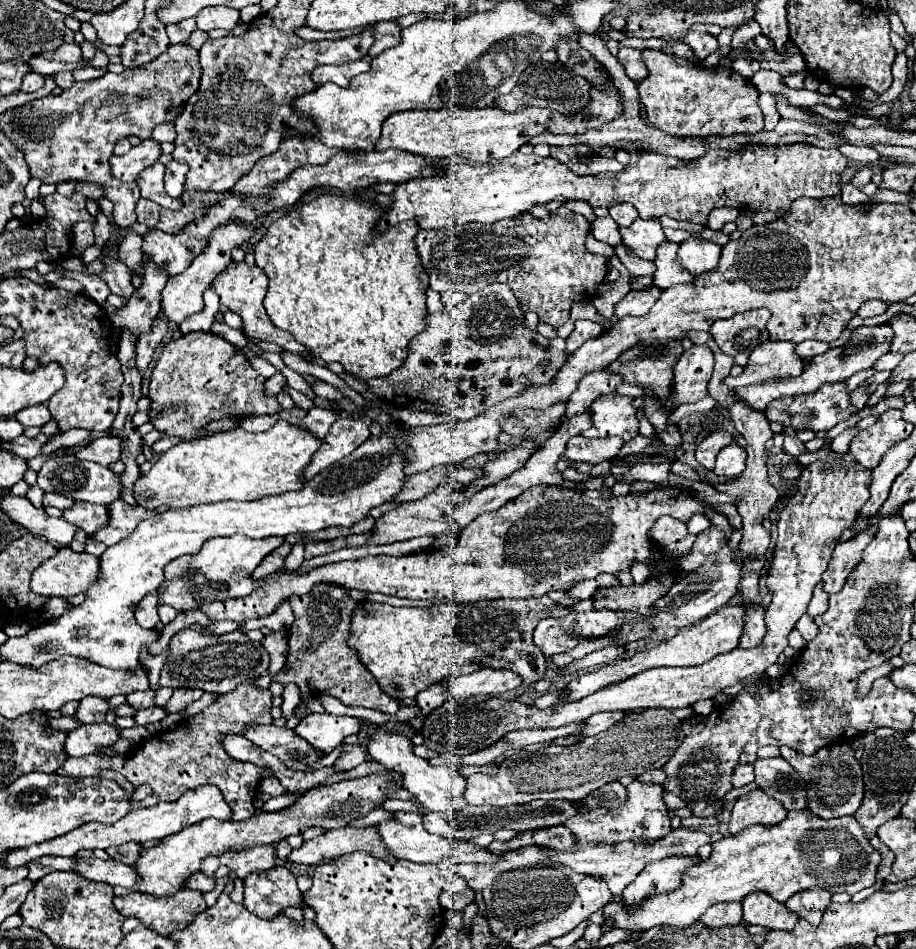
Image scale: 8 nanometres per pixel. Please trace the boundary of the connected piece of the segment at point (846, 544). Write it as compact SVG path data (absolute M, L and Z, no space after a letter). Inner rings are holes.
M871 527L871 531L865 531L863 535L857 535L855 539L837 543L831 555L829 567L823 573L823 591L833 595L843 587L843 583L847 581L847 575L859 563L863 549L867 547L867 543L871 543L873 535L875 535L875 527Z

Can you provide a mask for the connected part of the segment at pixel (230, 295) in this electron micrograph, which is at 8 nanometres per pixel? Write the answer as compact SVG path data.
M233 261L233 263L229 263L227 271L221 271L221 273L213 279L213 283L211 283L209 287L219 293L221 305L225 305L229 311L237 313L237 315L243 319L243 333L245 333L245 335L249 335L249 337L253 337L253 339L261 339L261 341L271 341L271 343L279 345L281 349L287 349L287 351L291 351L291 353L303 357L305 361L313 363L313 357L315 357L315 355L311 353L311 349L307 349L307 347L303 347L301 343L297 343L295 337L293 337L289 331L281 331L279 327L275 327L275 325L271 323L269 315L267 315L267 311L265 311L265 307L263 307L263 299L265 299L265 295L267 295L267 287L269 287L269 277L263 273L261 267L257 267L257 265L251 267L251 265L247 265L245 261L241 261L241 263Z

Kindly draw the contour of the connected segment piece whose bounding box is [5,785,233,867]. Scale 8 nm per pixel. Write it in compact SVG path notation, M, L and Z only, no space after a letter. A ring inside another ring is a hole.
M203 785L203 787L197 787L197 789L191 789L187 791L179 801L173 801L173 803L157 803L153 807L143 807L143 809L135 809L131 811L131 815L123 817L123 821L119 823L113 823L113 825L105 825L105 823L85 823L85 827L79 827L67 835L61 835L61 837L55 837L55 839L49 839L49 841L43 841L43 843L37 843L37 845L29 845L29 847L23 847L23 849L13 849L9 855L7 855L7 865L11 867L19 867L19 865L27 865L29 861L33 859L39 859L43 855L61 855L61 857L73 857L79 849L109 849L109 847L119 847L123 843L129 843L129 841L151 841L151 839L163 839L167 835L173 835L173 833L179 833L181 829L189 827L189 825L195 825L207 817L215 817L215 819L221 819L221 821L227 821L233 817L233 811L231 807L227 805L227 801L223 799L223 793L219 791L219 787L215 785Z

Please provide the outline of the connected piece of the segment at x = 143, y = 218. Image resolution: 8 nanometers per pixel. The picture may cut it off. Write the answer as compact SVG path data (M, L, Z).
M141 199L139 203L137 203L137 221L141 223L141 225L147 225L149 229L153 229L153 227L157 227L157 223L159 223L159 205L155 205L155 203L151 203L151 201L145 201L145 199Z

